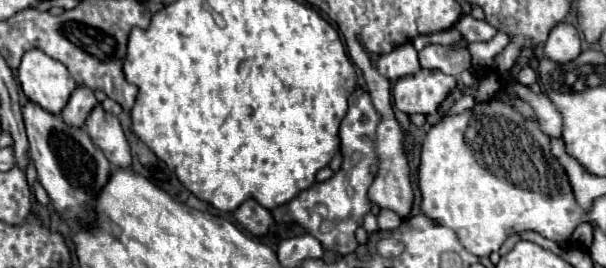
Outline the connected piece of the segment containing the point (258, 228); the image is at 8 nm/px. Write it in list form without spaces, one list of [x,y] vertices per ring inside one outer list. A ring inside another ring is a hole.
[[[254,199],[244,201],[236,209],[234,218],[243,230],[245,229],[250,235],[257,238],[265,236],[272,225],[272,213],[266,207],[262,207],[260,203],[256,203]]]

